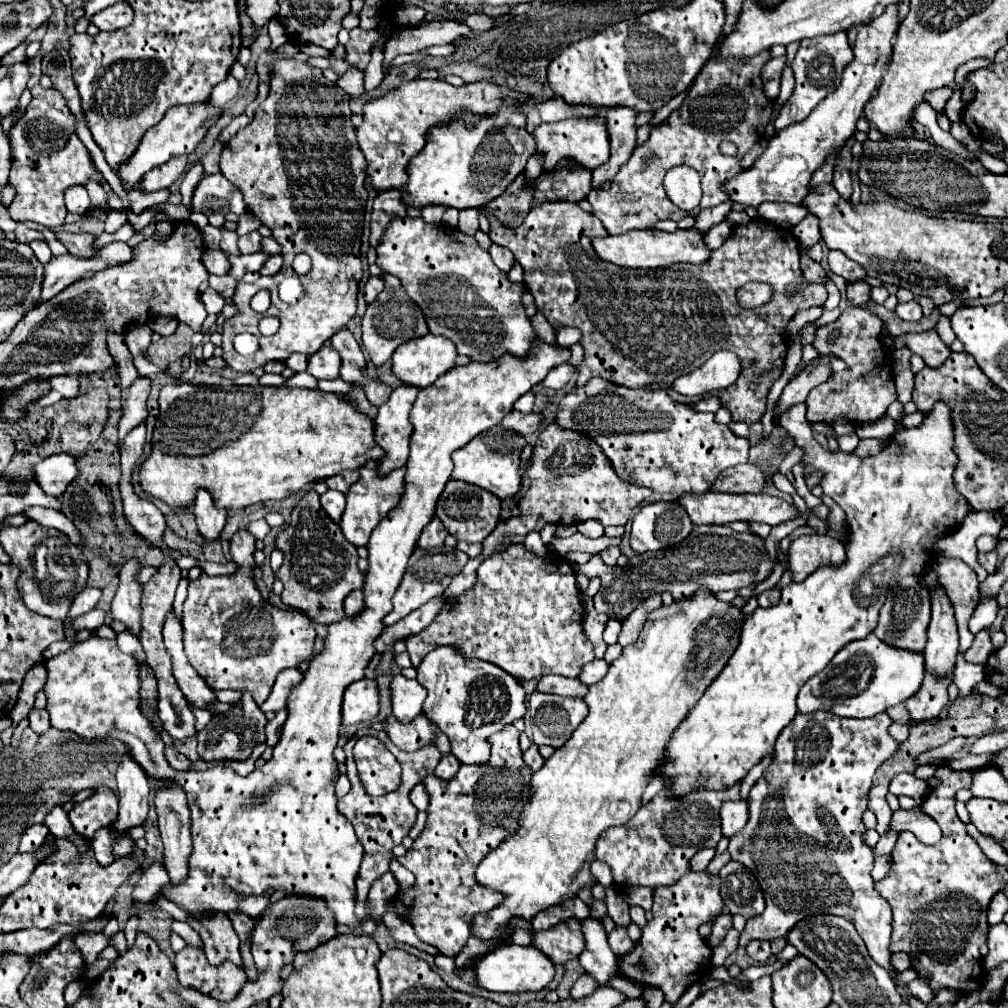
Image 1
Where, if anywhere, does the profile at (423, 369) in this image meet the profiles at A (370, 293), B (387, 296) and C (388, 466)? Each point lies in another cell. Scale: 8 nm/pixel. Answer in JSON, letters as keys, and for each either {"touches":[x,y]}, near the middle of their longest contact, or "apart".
{"A":"apart","B":{"touches":[405,343]},"C":{"touches":[411,385]}}

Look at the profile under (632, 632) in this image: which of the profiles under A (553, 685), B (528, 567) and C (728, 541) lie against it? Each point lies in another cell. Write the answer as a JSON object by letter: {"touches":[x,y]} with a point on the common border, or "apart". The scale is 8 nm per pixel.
{"A":"apart","B":"apart","C":{"touches":[637,606]}}

